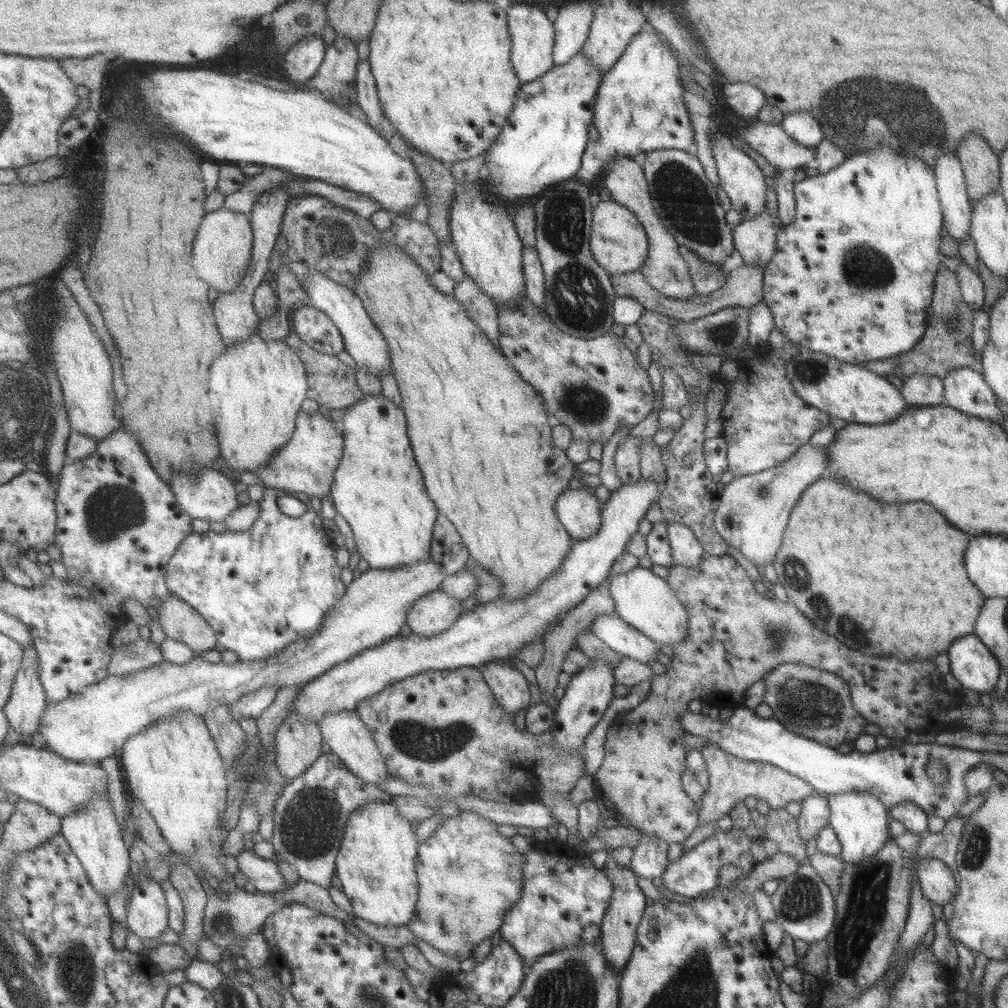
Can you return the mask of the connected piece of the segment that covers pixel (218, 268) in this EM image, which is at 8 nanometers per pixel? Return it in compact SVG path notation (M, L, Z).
M226 207L208 214L200 228L194 248L195 267L200 276L221 294L231 294L244 283L255 255L256 235L252 214L236 212Z

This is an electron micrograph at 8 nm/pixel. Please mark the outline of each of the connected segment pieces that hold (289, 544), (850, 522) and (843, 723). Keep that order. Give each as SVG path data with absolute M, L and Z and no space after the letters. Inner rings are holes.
M265 489L265 498L261 502L262 515L252 529L228 533L211 529L204 533L194 532L184 540L172 558L167 573L171 592L200 611L217 630L219 642L226 649L236 652L244 662L280 656L290 644L318 634L324 628L326 616L339 606L349 588L342 580L344 568L336 556L338 546L324 528L320 511L312 507L304 516L290 516L279 503L284 490Z
M828 477L828 479L820 478L810 484L800 496L800 500L792 509L782 537L782 548L778 551L773 566L778 574L777 582L786 588L788 598L792 598L790 602L794 602L800 608L800 612L804 612L816 624L816 628L824 628L828 634L834 634L846 646L862 650L864 654L880 656L886 654L886 646L890 646L890 652L898 656L900 661L912 662L914 657L934 659L938 656L934 652L947 653L956 639L975 632L977 618L987 598L966 576L964 568L966 544L968 536L962 530L954 528L934 506L926 502L880 504L874 502L866 492L852 490L852 486L842 477ZM898 596L902 596L900 598L902 604L898 606L884 604L888 598L898 598ZM880 608L890 608L892 614L896 612L894 608L902 608L900 616L894 614L896 616L894 632L892 626L884 620L884 614L880 614L882 612Z
M788 662L776 666L764 678L763 702L772 708L773 718L788 730L836 749L846 740L856 740L865 732L868 720L857 714L850 687L842 677L806 664Z

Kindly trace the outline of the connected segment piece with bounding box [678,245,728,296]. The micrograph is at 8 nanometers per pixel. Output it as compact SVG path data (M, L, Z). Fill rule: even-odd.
M679 245L678 252L680 252L682 258L686 260L688 268L690 268L695 295L709 296L712 292L724 286L728 273L724 272L722 266L716 268L716 266L708 264L700 256L696 256L688 246Z

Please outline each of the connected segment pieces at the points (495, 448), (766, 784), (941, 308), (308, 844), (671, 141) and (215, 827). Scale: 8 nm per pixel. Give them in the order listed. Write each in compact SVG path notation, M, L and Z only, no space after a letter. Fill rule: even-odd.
M384 245L376 251L370 251L368 267L364 269L362 279L354 289L363 298L368 313L372 315L372 319L379 326L380 331L387 338L390 348L392 348L392 365L402 389L404 407L409 418L409 433L415 446L420 467L424 471L430 496L439 505L439 510L446 513L450 520L456 523L456 527L464 536L466 545L470 547L471 558L476 559L486 570L496 574L504 583L504 594L502 594L504 599L516 601L516 599L522 599L534 591L538 591L542 587L542 583L561 571L564 561L568 560L568 555L574 550L574 543L576 543L575 537L572 536L572 533L564 525L564 521L559 517L557 506L560 496L568 490L568 486L574 480L577 464L572 461L567 450L560 449L555 445L553 438L555 421L547 409L545 396L540 392L540 389L536 388L536 385L526 380L508 359L508 356L494 345L494 341L491 340L485 329L479 326L479 322L473 320L467 306L455 294L448 296L448 294L440 292L432 284L430 273L410 253L406 253L404 247Z
M708 744L702 748L704 760L706 760L706 771L709 773L708 791L703 795L702 807L699 810L699 826L710 821L718 821L724 815L728 815L734 805L744 801L748 796L755 796L758 801L766 801L772 810L785 808L788 803L799 803L808 795L824 795L818 793L808 782L798 776L785 772L781 768L768 762L752 762L736 758L722 748Z
M942 261L936 271L935 292L924 337L910 350L910 353L905 353L900 357L871 361L862 366L878 375L901 378L912 374L926 374L943 380L948 372L956 368L970 368L976 373L982 373L983 365L980 358L976 356L977 350L973 345L973 315L975 312L963 300L957 273L949 270Z
M333 751L326 753L304 775L295 778L281 796L274 816L276 853L294 864L302 879L332 888L339 874L337 862L351 817L368 804L385 804L392 798L383 788L369 784L352 772L340 755Z
M640 31L626 46L624 54L618 58L600 82L599 92L597 93L595 104L595 120L598 130L598 140L590 142L583 155L583 164L580 164L580 171L576 180L582 180L582 183L592 182L606 164L610 165L616 157L632 157L637 152L645 154L651 150L660 150L676 148L688 152L690 146L694 144L694 127L690 121L689 112L686 103L682 99L685 92L685 85L680 79L680 64L676 56L670 49L670 43L662 40L658 36L658 31L647 32Z
M186 709L172 719L145 728L123 750L124 773L128 776L130 791L157 819L174 851L188 857L190 866L198 874L203 871L205 877L210 874L219 880L226 879L233 888L234 876L228 876L222 854L228 836L222 819L228 810L231 770L207 719Z

